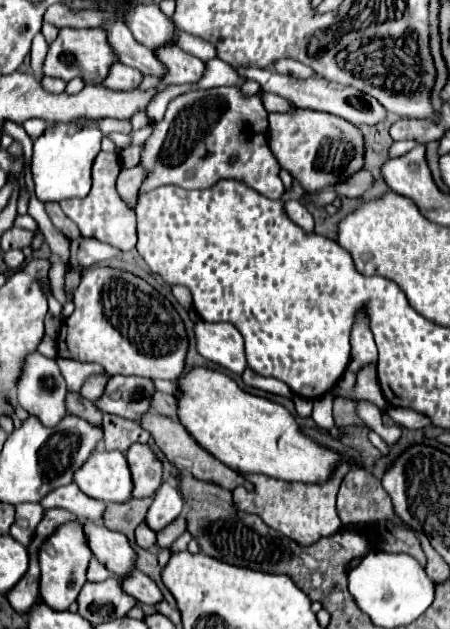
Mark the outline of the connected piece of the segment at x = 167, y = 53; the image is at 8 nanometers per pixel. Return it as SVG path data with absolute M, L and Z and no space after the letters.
M164 46L162 50L156 50L156 54L168 68L168 78L162 78L164 84L196 84L206 72L206 62L186 54L178 46Z

